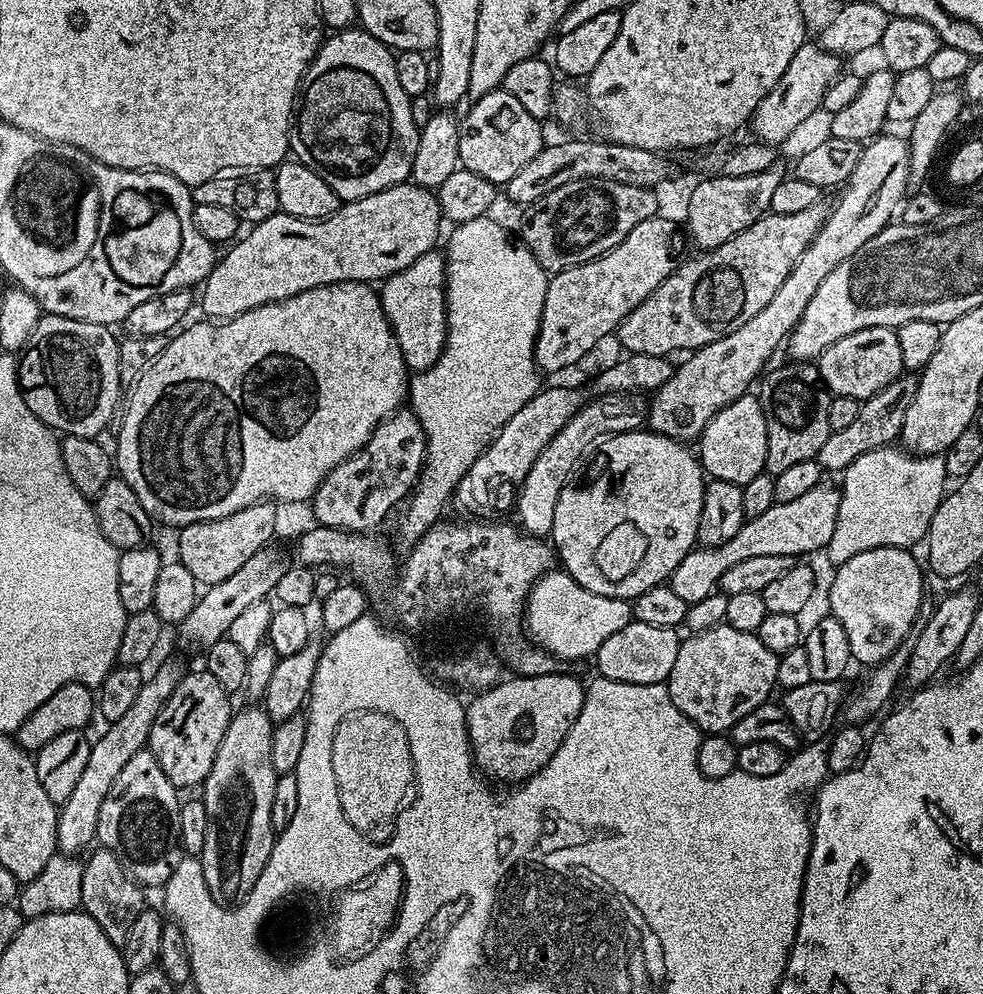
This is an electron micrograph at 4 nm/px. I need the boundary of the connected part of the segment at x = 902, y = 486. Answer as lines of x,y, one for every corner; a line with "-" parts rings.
889,446
875,448
862,454
862,458
854,458
854,462
850,462
850,466
844,469
842,479
844,479
844,484
839,485
840,505
834,535
824,549
824,555
834,568
840,567
855,554
860,554
864,550
911,549
914,544
919,541
921,543
928,535
930,521
934,518
934,510
938,510
940,501
946,495
944,480
949,479
949,474
944,465
943,455
918,456
903,447

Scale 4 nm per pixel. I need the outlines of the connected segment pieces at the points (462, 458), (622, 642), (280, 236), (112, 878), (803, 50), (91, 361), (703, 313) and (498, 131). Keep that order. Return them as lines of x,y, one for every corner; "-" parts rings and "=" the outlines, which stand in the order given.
480,216
477,220
455,225
451,229
453,232
452,237
448,240
448,248
446,247
446,263
444,266
444,301
448,311
446,342
438,362
434,362
434,366
430,366
424,372
415,373
408,381
407,399
410,401
411,411
416,413
418,422
424,431
424,467
420,469
420,479
411,493
407,505
407,508
409,508
400,522
400,544
401,549
404,550
415,546
417,540
421,540
432,528
432,525
443,517
440,515
444,512
444,506
446,508
449,505
455,488
462,481
463,476
467,474
467,471
470,470
470,466
474,465
475,459
487,450
488,444
495,439
500,428
510,421
510,418
518,413
518,410
521,410
522,406
526,405
526,402
530,402
542,388
542,382
540,382
542,373
536,367
536,339
542,322
542,306
546,306
546,290
548,289
550,276
549,273
544,271
544,267
539,264
534,258
534,254
523,242
516,238
511,240
508,237
507,230
498,221
492,219
488,216
=
633,619
631,624
622,626
602,646
598,646
594,663
605,680
630,682
631,684
663,684
667,681
674,661
678,659
678,650
682,636
675,628
646,626
646,622
=
411,182
395,184
392,188
370,194
361,200
341,203
338,211
324,220
299,220
279,211
276,215
251,225
247,229
249,232
245,231
227,249
229,252
217,259
211,274
202,285
204,297
201,300
199,297
199,307
200,304
204,307
204,312
208,315
205,317
223,322
241,316
246,310
294,298
294,294
302,290
314,290
318,286
338,282
383,282
406,270
406,266
418,262
422,254
437,247
440,224
442,225
442,217
437,193
431,188
423,188
420,184
=
97,847
95,851
92,857
84,860
80,908
90,918
94,918
98,926
102,926
102,934
106,934
110,942
122,946
126,942
126,934
130,934
130,925
134,918
138,918
138,914
146,907
146,892
133,880
131,874
122,866
122,862
118,862
113,852
102,847
=
806,42
790,58
790,66
786,66
786,74
778,78
774,90
762,98
762,102
756,107
752,115
750,128
756,131
755,139
762,144
780,146
783,140
788,140
812,115
821,111
824,95
830,88
830,82
838,78
842,71
841,57
821,48
819,43
=
41,315
18,356
16,373
26,406
64,436
99,437
112,420
122,385
118,378
120,340
107,324
=
821,200
800,213
778,215
770,212
722,246
707,249
699,253
700,256
679,263
671,275
621,322
616,331
616,339
626,348
624,350
627,353
669,357
673,355
672,352
693,352
704,348
723,335
740,329
774,298
775,291
789,277
790,270
805,252
806,246
825,224
829,211
829,203
=
503,90
488,92
478,100
472,100
469,110
460,120
460,137
458,138
458,154
460,155
460,167
470,170
474,174
482,174
492,184
505,186
512,178
535,155
545,148
546,139
541,121
534,118
534,114
529,114
526,109
518,103
518,98
514,94

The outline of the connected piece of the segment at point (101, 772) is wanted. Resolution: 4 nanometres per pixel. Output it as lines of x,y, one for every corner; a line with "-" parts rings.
164,664
153,676
144,681
142,690
138,690
138,699
126,710
126,715
111,721
100,737
92,740
90,758
86,762
86,770
82,770
82,778
78,778
78,786
74,786
74,794
59,805
56,818
56,847
64,854
80,854
80,851
96,840
98,826
98,810
102,810
102,801
110,794
110,786
114,786
114,778
122,771
122,766
134,758
134,754
145,751
150,730
154,726
154,718
166,706
170,694
180,685
182,669
176,664

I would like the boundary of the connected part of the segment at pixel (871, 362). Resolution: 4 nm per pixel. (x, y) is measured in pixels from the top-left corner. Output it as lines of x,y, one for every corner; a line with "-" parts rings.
867,328
866,330
858,330
846,338
838,338
838,342
834,342
834,346
830,346
818,357
818,367
824,387
833,396
849,396
861,402
878,394
886,386
890,386
890,382
894,382
905,371
898,338
895,331
890,328

